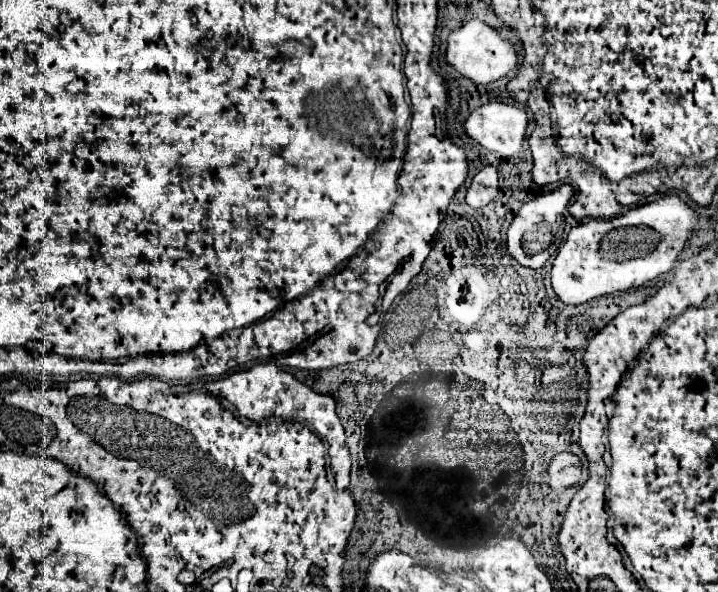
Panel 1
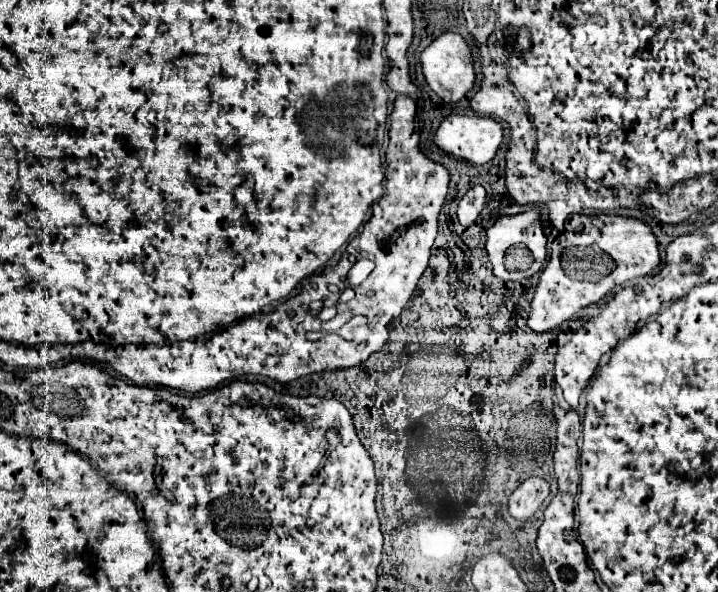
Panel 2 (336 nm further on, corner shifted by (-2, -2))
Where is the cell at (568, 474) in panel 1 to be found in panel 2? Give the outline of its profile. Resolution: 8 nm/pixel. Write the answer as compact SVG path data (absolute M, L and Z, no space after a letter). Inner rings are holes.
M530 477L514 489L508 499L508 513L518 521L528 521L548 497L550 485L540 477Z

